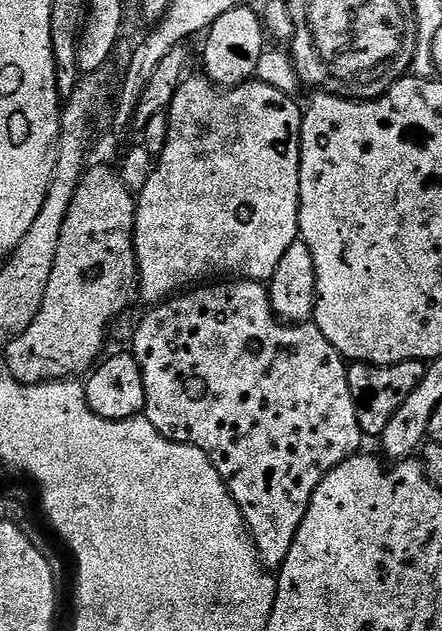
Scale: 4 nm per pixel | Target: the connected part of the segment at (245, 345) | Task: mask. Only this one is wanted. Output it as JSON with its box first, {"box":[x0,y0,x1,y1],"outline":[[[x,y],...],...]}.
{"box":[131,279,363,571],"outline":[[[225,279],[220,283],[209,283],[204,287],[193,287],[180,295],[174,295],[167,301],[160,302],[148,310],[149,314],[137,325],[133,333],[131,352],[137,358],[143,387],[145,388],[145,407],[143,415],[169,441],[194,445],[211,459],[215,471],[228,487],[229,494],[235,499],[239,511],[243,515],[245,525],[249,528],[251,539],[255,543],[261,562],[270,571],[280,570],[287,559],[287,551],[291,551],[291,543],[295,543],[295,531],[299,531],[299,523],[303,523],[303,515],[307,515],[307,507],[311,503],[311,495],[315,495],[315,487],[339,463],[349,457],[356,457],[362,452],[363,434],[359,427],[357,408],[349,386],[349,365],[346,358],[319,331],[316,323],[286,323],[273,312],[269,302],[269,290],[262,282]]]}

